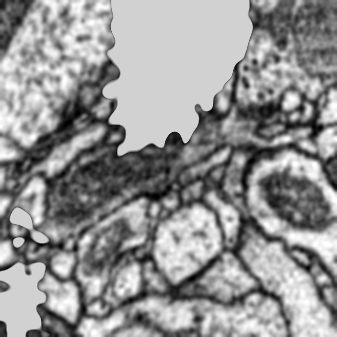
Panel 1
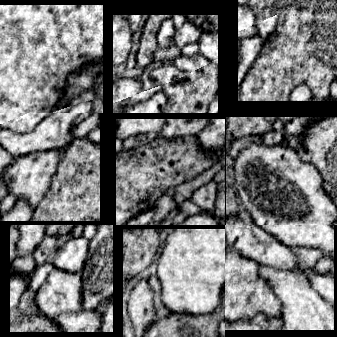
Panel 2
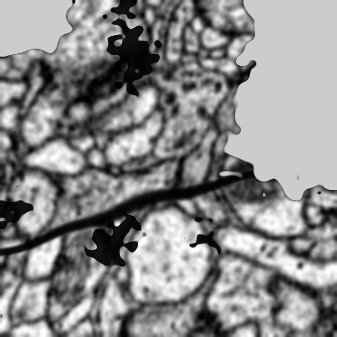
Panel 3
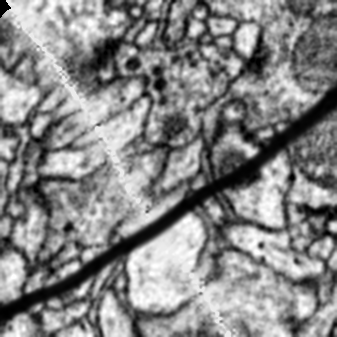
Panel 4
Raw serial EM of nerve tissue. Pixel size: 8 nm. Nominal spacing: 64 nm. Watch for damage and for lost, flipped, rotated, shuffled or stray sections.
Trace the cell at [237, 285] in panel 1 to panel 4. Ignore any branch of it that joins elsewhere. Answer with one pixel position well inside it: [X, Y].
[274, 307]

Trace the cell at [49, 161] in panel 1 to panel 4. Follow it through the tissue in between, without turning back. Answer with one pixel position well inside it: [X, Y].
[29, 233]

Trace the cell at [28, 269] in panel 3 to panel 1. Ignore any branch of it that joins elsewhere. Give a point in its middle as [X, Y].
[63, 264]

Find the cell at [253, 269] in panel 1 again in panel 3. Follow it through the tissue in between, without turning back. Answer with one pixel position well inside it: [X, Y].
[296, 309]

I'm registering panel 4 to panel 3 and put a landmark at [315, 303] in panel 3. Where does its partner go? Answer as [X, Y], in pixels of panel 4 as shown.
[310, 309]

